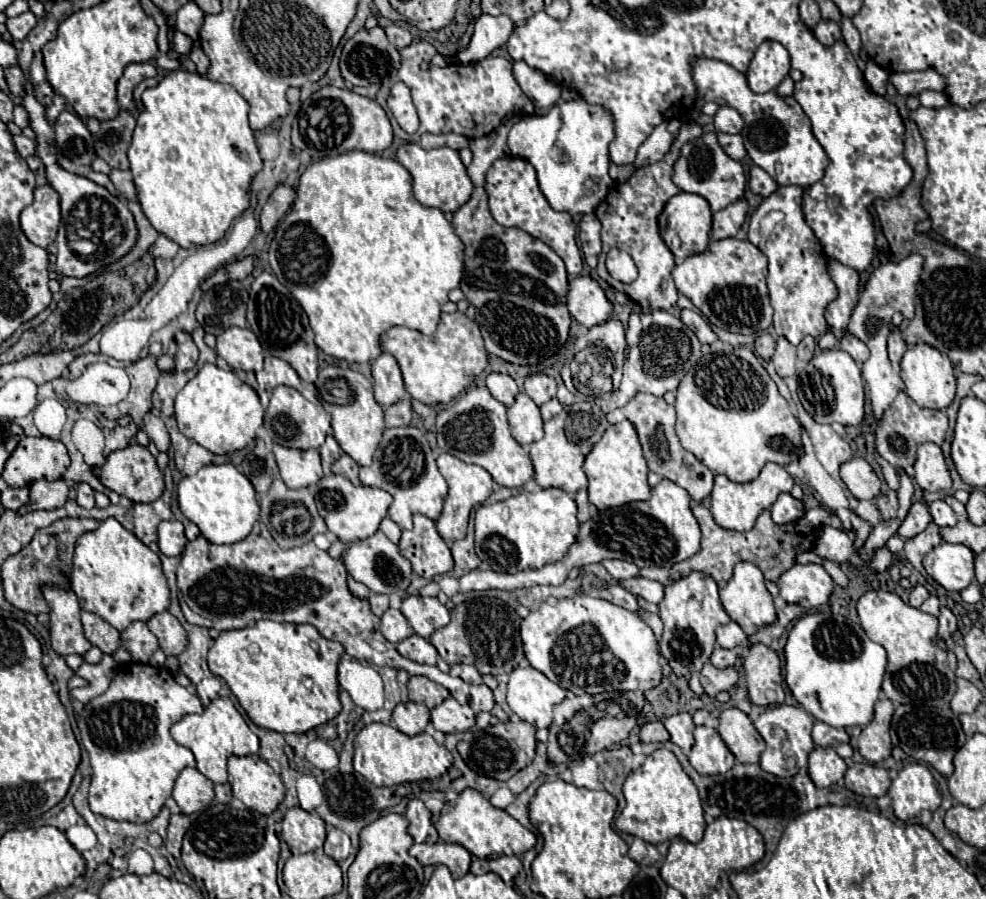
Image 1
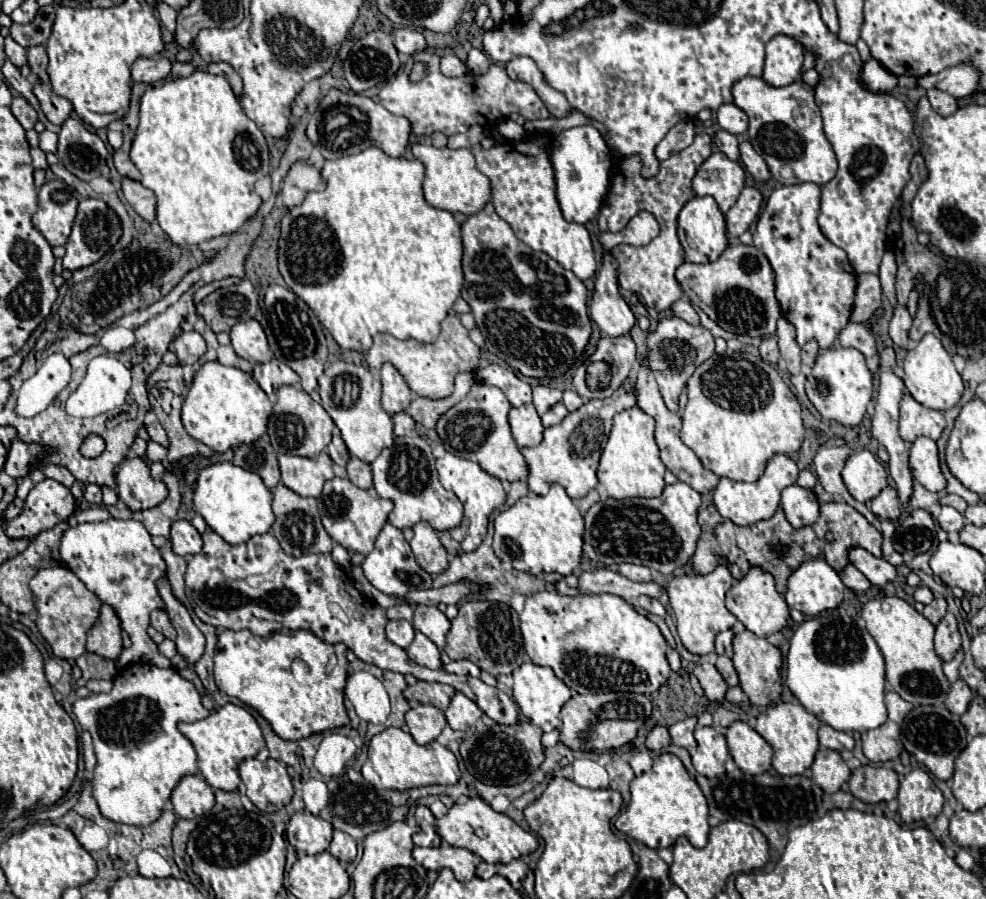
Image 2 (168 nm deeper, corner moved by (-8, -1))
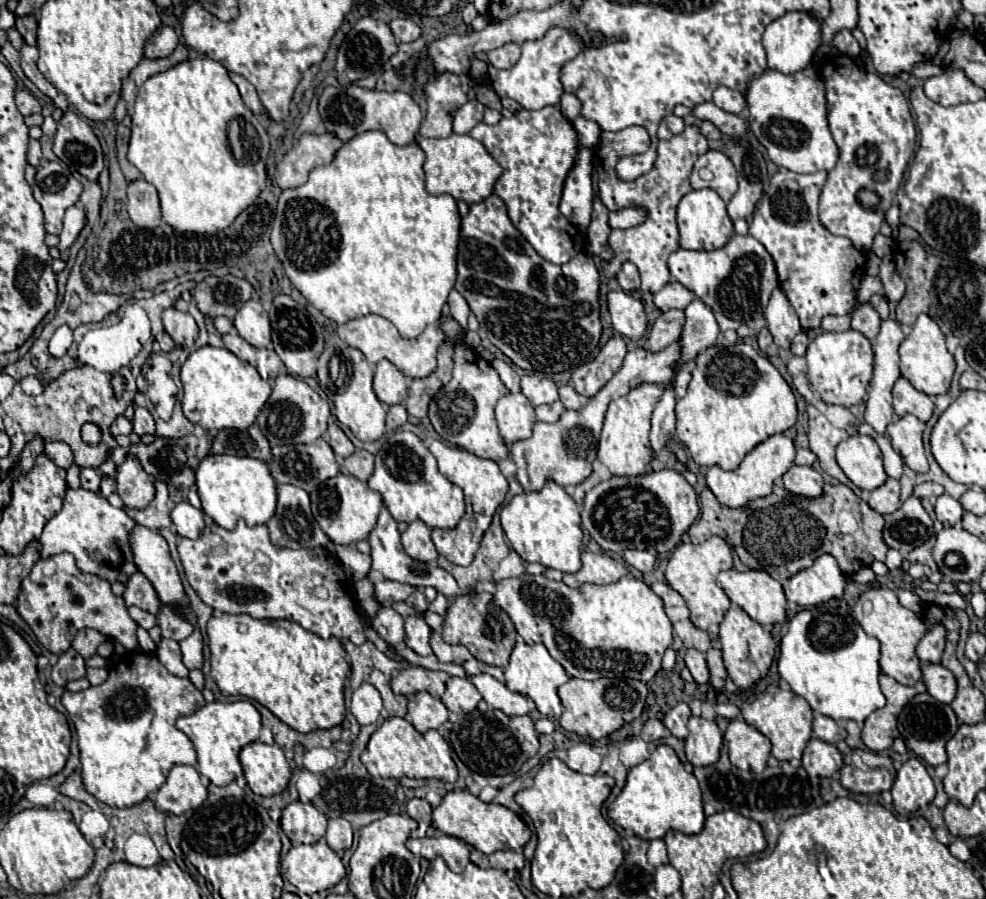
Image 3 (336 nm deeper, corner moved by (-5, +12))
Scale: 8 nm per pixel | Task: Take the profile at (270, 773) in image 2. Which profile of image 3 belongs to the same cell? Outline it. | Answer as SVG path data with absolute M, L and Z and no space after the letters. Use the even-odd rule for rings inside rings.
M254 741L240 751L240 761L248 787L256 795L278 795L286 789L292 777L290 763L278 745L264 745Z

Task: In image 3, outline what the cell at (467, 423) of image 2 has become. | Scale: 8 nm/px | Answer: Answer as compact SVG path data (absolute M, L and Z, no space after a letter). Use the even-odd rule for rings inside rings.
M456 345L454 347L454 367L452 367L452 379L440 387L440 391L432 397L428 407L428 417L432 421L432 427L436 433L456 445L462 447L482 459L502 461L508 459L508 445L502 443L502 437L498 433L498 425L494 419L494 407L500 397L508 393L506 385L500 381L498 373L486 359L482 359L474 349Z

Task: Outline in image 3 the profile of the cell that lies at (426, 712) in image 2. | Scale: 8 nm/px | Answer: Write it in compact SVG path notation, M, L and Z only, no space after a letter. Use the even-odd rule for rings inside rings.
M422 691L422 693L410 697L410 701L408 701L408 719L412 721L416 731L426 733L430 729L442 727L448 721L448 709L440 699L436 699L430 693Z

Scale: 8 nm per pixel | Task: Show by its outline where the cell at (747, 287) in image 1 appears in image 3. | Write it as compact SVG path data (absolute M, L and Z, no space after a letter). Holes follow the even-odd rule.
M734 235L722 249L688 251L678 249L668 259L672 277L700 297L712 311L724 313L728 319L748 323L762 319L770 291L778 287L778 275L770 253L752 235Z

